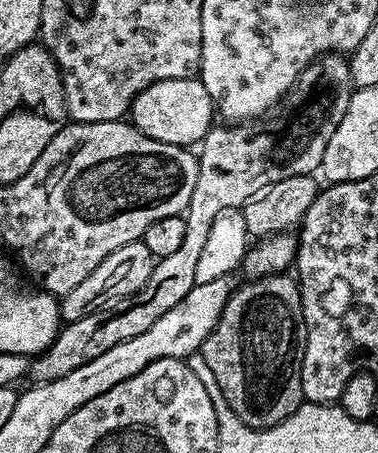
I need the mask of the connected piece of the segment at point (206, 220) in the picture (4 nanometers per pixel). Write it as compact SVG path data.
M338 53L320 55L298 74L297 81L291 85L282 102L273 111L256 119L247 119L233 125L222 125L226 127L221 125L211 127L210 132L202 139L200 150L197 152L198 176L196 189L192 189L192 201L186 206L184 212L186 220L184 242L176 248L176 253L168 253L168 257L155 262L152 277L144 281L144 289L119 299L103 311L94 311L88 317L80 317L80 321L66 323L49 347L31 362L29 378L34 383L47 383L56 381L60 377L68 377L72 369L80 369L80 365L88 365L88 361L100 357L100 353L108 353L112 345L120 345L120 341L140 337L140 333L152 329L152 325L156 325L156 321L160 321L160 317L164 317L164 313L168 313L172 305L180 305L180 301L188 297L188 293L195 285L196 265L216 217L231 209L241 209L249 199L259 195L276 181L284 181L284 177L317 172L322 165L324 149L328 149L328 141L332 141L332 133L336 133L336 125L340 125L348 109L351 94L349 62Z

